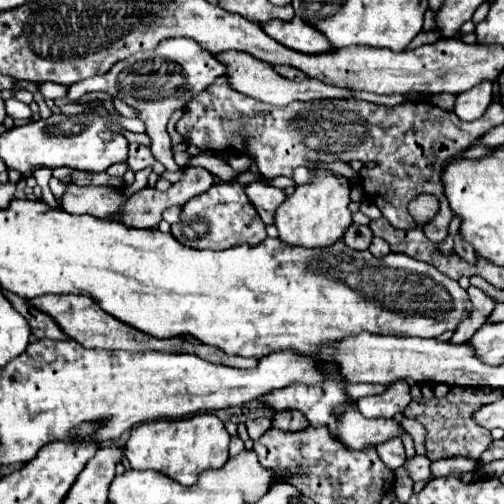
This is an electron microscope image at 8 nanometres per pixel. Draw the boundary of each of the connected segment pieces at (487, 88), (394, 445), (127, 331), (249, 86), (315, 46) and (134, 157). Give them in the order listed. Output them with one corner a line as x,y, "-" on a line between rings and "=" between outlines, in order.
484,80
476,84
474,88
458,94
454,112
462,120
476,120
486,112
490,102
492,102
492,82
=
392,438
390,442
384,442
382,446
376,446
378,456
382,458
382,462
390,468
396,470
400,466
406,464
406,456
404,456
404,444
400,438
=
73,294
44,295
32,298
30,304
36,306
38,310
46,310
62,326
62,330
66,330
70,334
70,338
74,338
76,342
80,342
86,348
136,352
136,334
144,334
144,332
138,332
136,328
120,322
118,318
106,314
92,298
87,296
=
224,52
218,54
216,58
220,58
220,62
226,62
226,66
230,66
230,70
226,72
226,76
230,78
230,84
234,86
234,90
258,98
266,104
274,104
274,106
286,106
294,100
316,100
316,98
352,98
352,90
350,88
340,88
334,84
326,84
322,80
316,78
302,78
302,80
286,80
282,76
278,76
270,64
258,62
256,58
250,58
250,54
238,54
238,52
=
292,18
290,22
268,20
260,22
260,28
276,42
304,54
320,54
326,50
334,50
330,44
326,44
326,38
322,38
318,30
314,30
310,24
302,22
300,18
=
130,144
128,168
134,172
142,170
142,168
152,168
157,175
166,171
165,167
152,156
150,148
142,146
142,144

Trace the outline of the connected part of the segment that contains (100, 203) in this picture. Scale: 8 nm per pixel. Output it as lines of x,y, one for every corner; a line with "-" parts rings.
70,184
68,192
62,198
62,208
70,214
90,214
98,218
108,218
116,214
122,206
120,192
108,186
76,186

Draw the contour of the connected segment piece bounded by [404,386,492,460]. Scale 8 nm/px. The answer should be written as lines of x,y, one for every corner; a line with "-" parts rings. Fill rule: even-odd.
454,386
446,398
432,398
432,400
412,400
410,406
404,410
408,418
416,418
418,422
424,424
428,436
426,436
426,456
430,460
440,460
440,458
452,458
452,456
462,456
462,458
480,458
480,454
488,448
492,442
492,436
486,428
480,428
470,414
488,402
468,402
468,390
470,388
460,388

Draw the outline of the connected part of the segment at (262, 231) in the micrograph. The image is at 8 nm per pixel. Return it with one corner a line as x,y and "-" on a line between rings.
216,182
208,192
194,196
182,208
182,220
172,226
172,236
180,240
184,246
214,246
212,240
218,238
218,250
236,246
236,244
250,244
256,246
266,238
266,226
258,218
254,206
244,194
244,186
236,182

